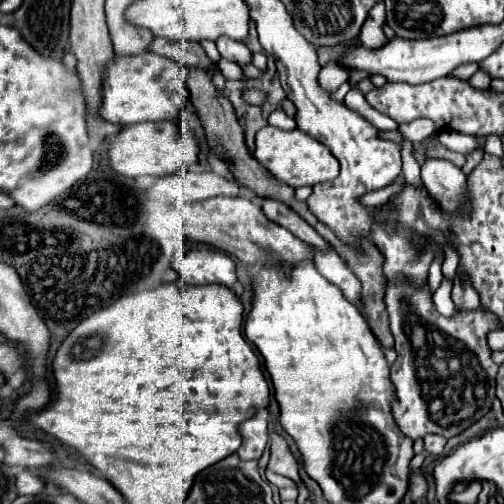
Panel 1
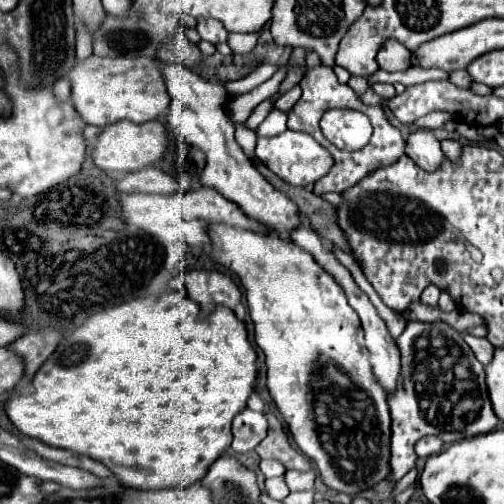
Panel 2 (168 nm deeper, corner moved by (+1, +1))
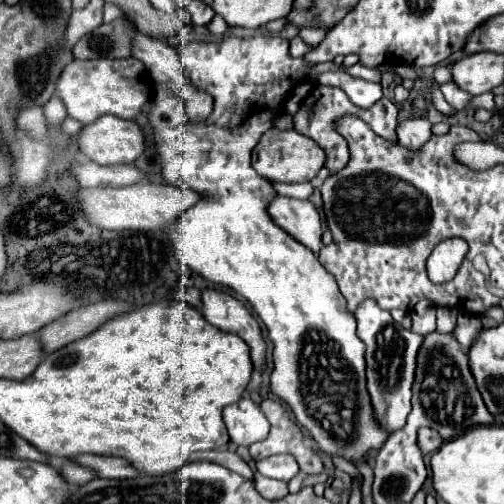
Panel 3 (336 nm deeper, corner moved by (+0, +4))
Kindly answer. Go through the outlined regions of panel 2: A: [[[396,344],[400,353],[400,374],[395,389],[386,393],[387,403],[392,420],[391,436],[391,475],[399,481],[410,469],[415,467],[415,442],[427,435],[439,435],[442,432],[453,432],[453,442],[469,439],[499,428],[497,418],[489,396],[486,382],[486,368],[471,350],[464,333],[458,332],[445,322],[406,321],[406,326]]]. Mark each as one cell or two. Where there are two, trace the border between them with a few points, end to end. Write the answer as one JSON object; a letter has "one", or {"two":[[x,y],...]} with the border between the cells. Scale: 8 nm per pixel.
{"A":"one"}

